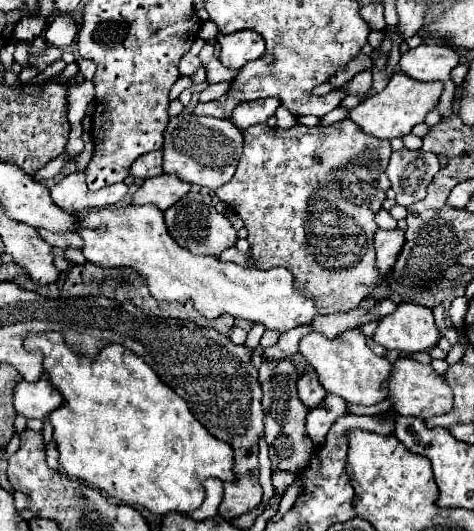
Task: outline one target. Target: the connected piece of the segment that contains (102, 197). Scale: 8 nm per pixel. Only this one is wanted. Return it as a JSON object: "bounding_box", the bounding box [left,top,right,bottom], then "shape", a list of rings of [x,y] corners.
{"bounding_box":[52,170,128,212],"shape":[[[78,170],[70,176],[66,176],[62,182],[58,182],[52,190],[52,202],[64,210],[64,212],[78,212],[88,208],[106,208],[112,204],[118,204],[128,192],[128,186],[124,182],[112,184],[108,188],[100,188],[96,192],[90,192],[86,188],[86,172]]]}

